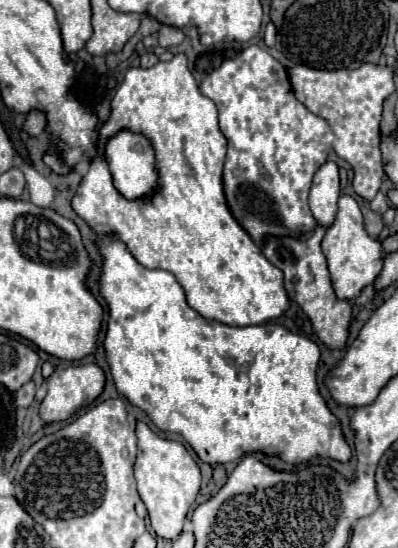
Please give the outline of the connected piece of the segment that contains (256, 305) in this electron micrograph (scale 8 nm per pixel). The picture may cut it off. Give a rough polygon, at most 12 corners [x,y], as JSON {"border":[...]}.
{"border":[[186,54],[130,68],[100,136],[156,150],[122,198],[90,162],[72,208],[228,326],[290,306],[236,226],[226,138]]}

